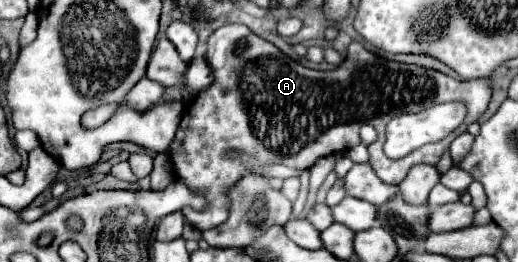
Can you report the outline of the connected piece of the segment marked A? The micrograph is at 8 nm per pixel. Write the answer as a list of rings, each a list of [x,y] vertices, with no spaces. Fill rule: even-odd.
[[[242,24],[218,28],[208,38],[206,60],[212,68],[214,82],[188,104],[176,138],[168,148],[176,178],[190,190],[202,192],[210,202],[206,212],[196,212],[192,208],[182,210],[184,218],[198,230],[216,228],[226,222],[230,212],[228,190],[242,176],[258,174],[256,168],[264,164],[312,168],[318,158],[346,152],[360,144],[362,124],[372,124],[378,132],[376,142],[368,146],[370,164],[376,176],[386,184],[400,184],[414,164],[436,166],[452,140],[464,134],[472,122],[478,122],[492,98],[492,82],[488,78],[458,82],[436,70],[388,62],[364,50],[360,42],[348,46],[348,56],[336,70],[308,70]],[[454,100],[466,102],[468,108],[468,116],[456,134],[418,148],[400,160],[384,156],[384,128],[394,116],[420,112],[428,106]],[[228,152],[238,152],[250,160],[230,158]]]

